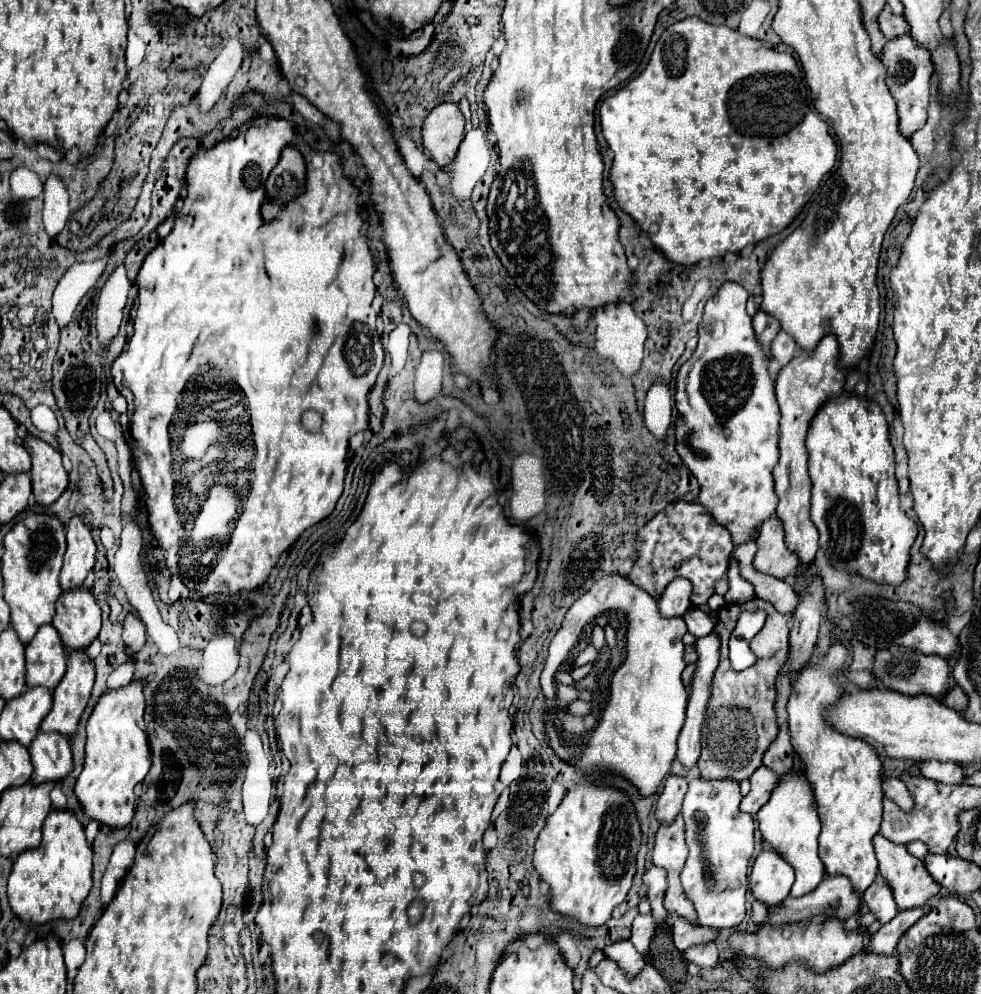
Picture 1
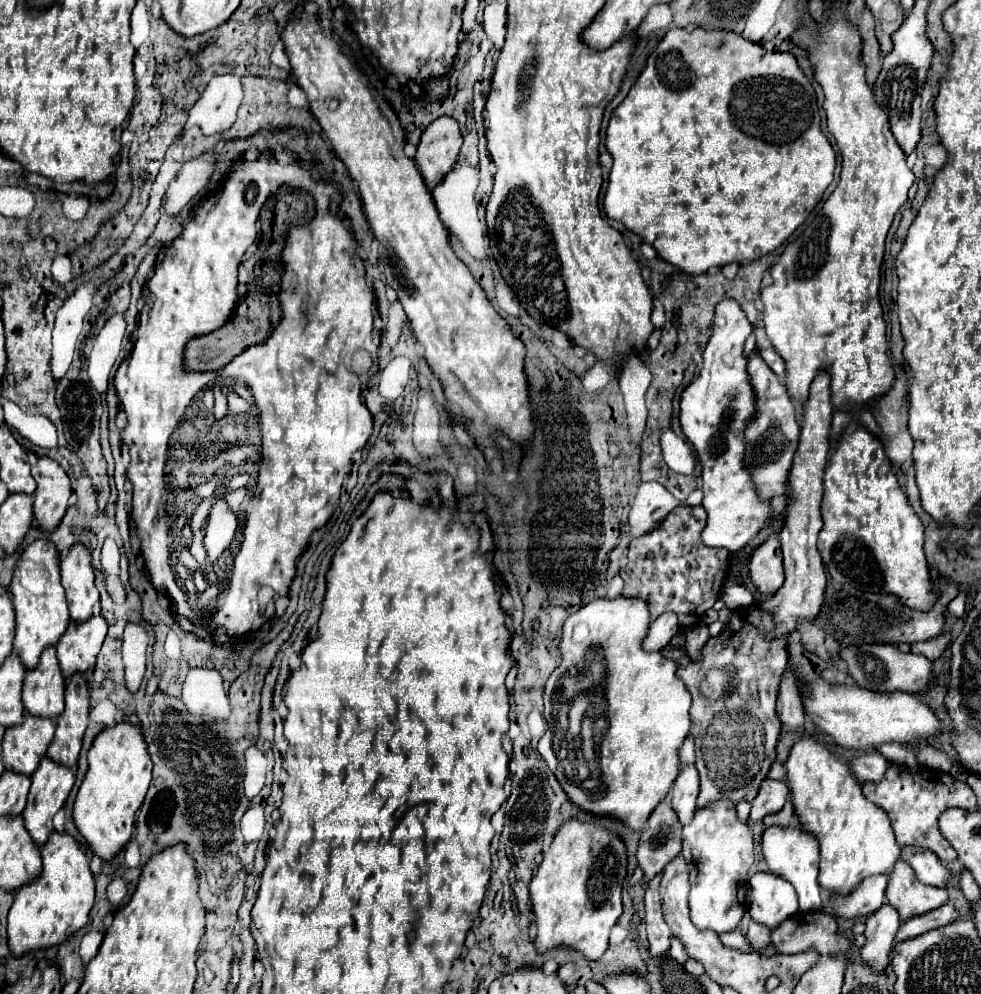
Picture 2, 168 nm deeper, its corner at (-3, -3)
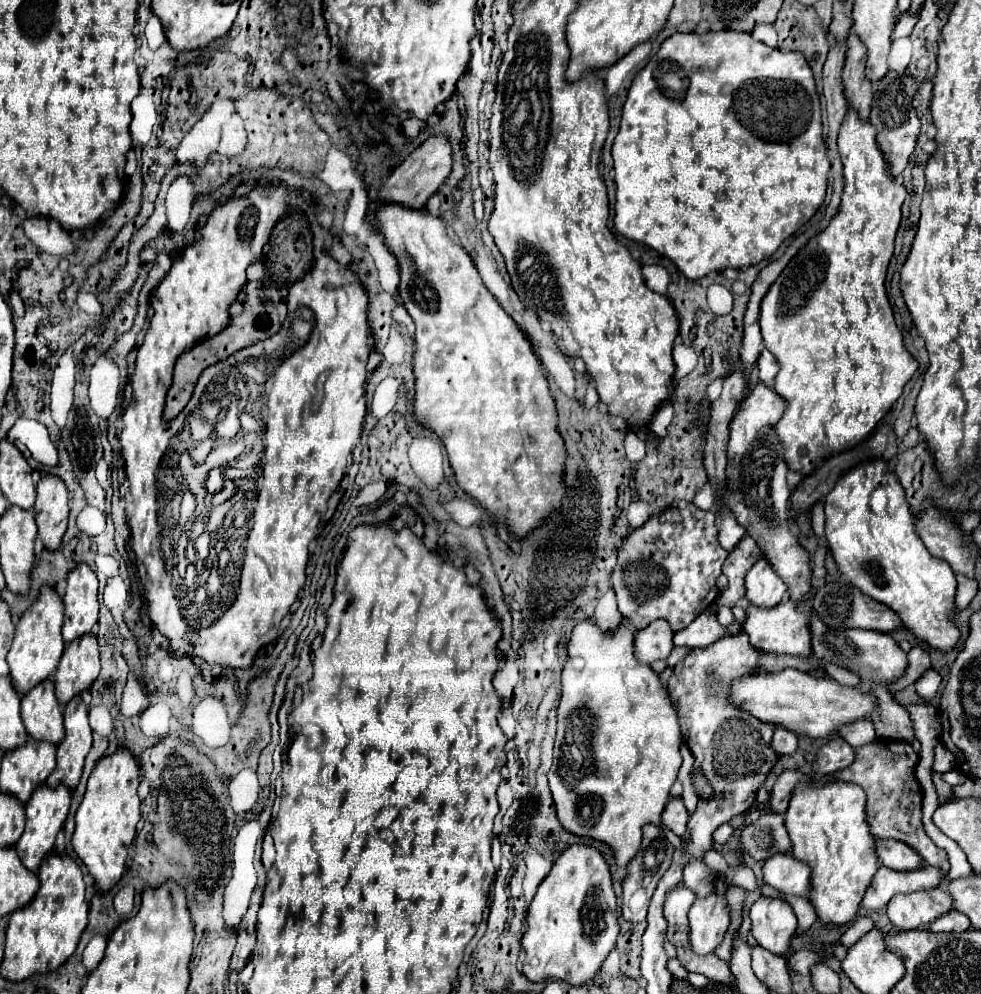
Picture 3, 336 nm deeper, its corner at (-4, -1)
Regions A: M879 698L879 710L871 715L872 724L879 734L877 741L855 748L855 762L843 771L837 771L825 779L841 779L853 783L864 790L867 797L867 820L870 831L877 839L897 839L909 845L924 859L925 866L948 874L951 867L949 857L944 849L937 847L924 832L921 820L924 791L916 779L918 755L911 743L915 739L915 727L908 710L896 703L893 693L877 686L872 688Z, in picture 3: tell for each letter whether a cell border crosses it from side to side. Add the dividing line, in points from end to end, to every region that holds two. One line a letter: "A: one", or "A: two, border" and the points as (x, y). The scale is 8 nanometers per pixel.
A: two, border (879, 738), (887, 737), (910, 744)

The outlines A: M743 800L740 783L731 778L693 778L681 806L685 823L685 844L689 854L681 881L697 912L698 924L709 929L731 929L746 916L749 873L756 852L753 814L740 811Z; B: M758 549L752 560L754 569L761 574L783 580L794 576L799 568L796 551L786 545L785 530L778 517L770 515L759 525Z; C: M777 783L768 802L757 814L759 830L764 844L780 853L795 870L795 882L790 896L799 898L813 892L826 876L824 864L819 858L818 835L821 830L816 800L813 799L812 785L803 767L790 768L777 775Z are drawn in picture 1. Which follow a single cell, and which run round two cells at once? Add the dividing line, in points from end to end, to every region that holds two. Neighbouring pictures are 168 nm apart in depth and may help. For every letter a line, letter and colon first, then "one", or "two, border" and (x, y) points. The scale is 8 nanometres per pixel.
A: one
B: one
C: one

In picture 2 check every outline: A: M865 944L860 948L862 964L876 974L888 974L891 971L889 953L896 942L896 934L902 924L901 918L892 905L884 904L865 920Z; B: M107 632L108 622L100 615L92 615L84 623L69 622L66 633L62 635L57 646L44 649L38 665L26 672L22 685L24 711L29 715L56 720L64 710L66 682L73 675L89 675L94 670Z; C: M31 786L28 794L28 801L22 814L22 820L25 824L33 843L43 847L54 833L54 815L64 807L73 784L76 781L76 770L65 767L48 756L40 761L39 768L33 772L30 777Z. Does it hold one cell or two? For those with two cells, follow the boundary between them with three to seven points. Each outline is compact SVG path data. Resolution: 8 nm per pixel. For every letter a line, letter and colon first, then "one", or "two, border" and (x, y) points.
A: one
B: two, border (56, 646), (56, 661), (66, 681)
C: one

